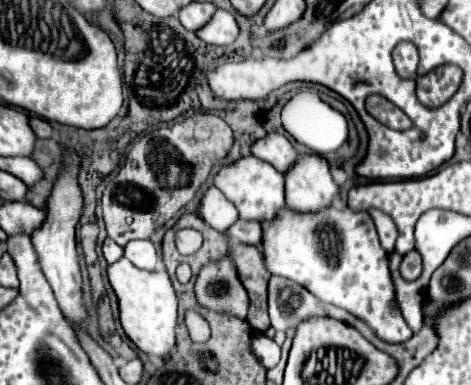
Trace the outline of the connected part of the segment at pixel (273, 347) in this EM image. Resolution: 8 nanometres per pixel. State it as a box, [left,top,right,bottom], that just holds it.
[251,332,281,368]

